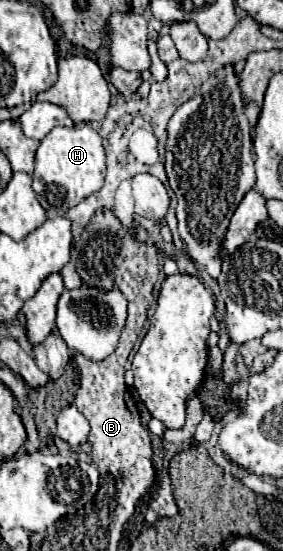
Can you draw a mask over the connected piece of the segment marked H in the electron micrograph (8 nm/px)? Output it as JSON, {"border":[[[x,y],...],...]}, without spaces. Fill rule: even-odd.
{"border":[[[89,122],[75,124],[73,128],[53,128],[37,148],[33,190],[39,204],[45,208],[47,218],[65,216],[65,212],[77,206],[81,200],[91,196],[103,186],[105,178],[105,150],[101,136]]]}

